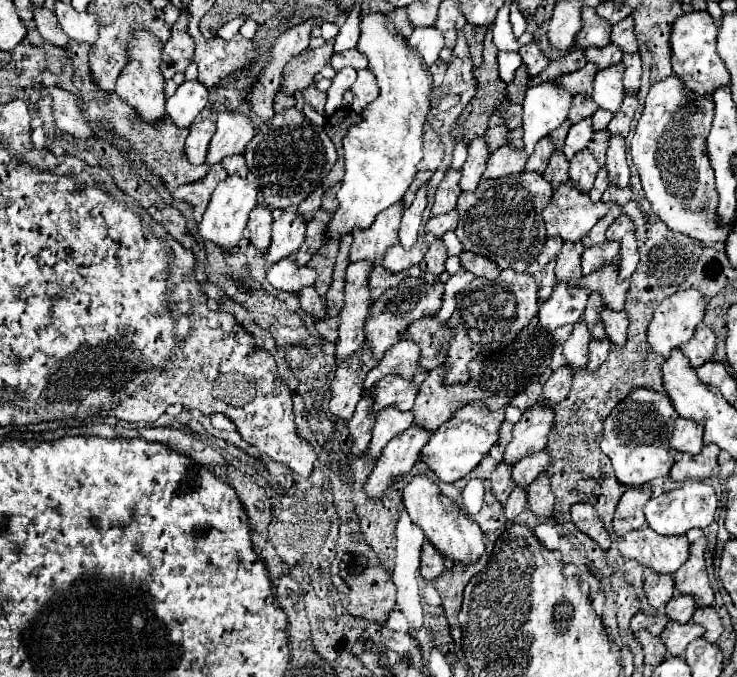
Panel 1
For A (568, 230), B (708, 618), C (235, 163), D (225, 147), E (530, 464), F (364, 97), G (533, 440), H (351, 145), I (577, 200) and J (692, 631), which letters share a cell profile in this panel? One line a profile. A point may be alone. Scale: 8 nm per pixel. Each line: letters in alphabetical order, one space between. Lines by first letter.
A I
B
C
D
E
F
G
H
J

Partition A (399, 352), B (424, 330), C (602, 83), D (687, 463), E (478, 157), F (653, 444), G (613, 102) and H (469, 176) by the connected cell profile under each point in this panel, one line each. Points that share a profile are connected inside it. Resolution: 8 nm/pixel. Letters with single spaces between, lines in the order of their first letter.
A
B
C G
D
E H
F

